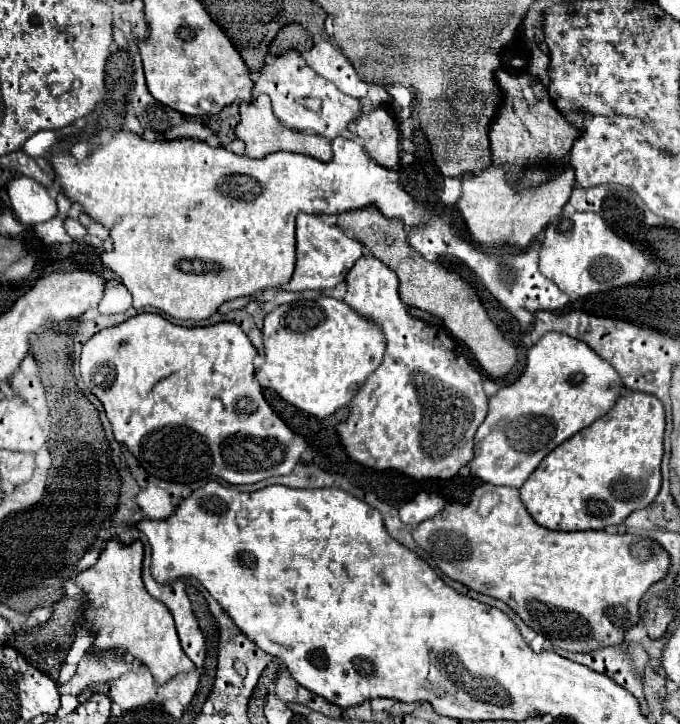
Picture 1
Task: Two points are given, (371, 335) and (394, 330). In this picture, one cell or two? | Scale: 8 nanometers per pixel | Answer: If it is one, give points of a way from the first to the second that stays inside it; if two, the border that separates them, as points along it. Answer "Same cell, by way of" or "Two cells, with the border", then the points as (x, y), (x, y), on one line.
Two cells, with the border (347, 304), (347, 306), (356, 310), (357, 314), (382, 328), (382, 333), (386, 338), (386, 350), (383, 361), (370, 375)

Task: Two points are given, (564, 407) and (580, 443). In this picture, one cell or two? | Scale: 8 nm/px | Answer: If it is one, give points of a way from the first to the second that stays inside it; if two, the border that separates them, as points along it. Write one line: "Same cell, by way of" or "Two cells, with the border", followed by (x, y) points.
Two cells, with the border (553, 450), (562, 443), (565, 443), (571, 436), (583, 430), (583, 428), (591, 426), (599, 418)

